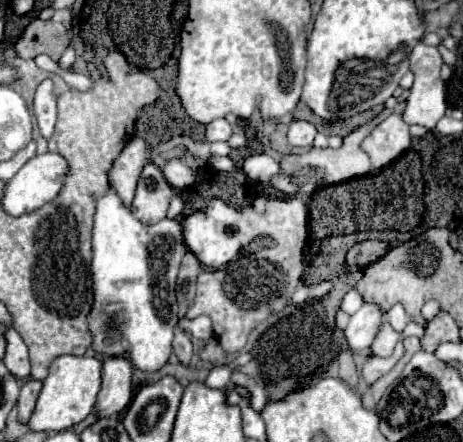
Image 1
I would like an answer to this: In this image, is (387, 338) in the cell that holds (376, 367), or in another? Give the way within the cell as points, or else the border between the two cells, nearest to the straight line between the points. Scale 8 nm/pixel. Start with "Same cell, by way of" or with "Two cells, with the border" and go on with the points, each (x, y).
Two cells, with the border (372, 355), (376, 355), (377, 357), (391, 356), (394, 353), (395, 347), (399, 344), (399, 341), (402, 340)

